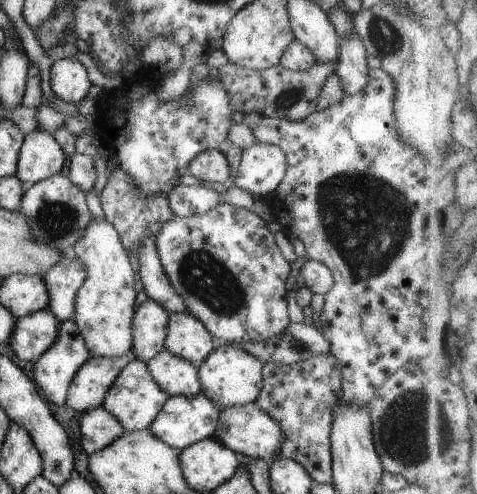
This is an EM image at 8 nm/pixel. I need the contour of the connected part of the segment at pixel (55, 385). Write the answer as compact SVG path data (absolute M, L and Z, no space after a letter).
M73 318L59 324L59 333L56 340L42 353L34 362L34 381L44 396L54 404L62 406L67 401L67 392L73 376L84 364L85 360L91 357L90 351L85 344L84 337Z

